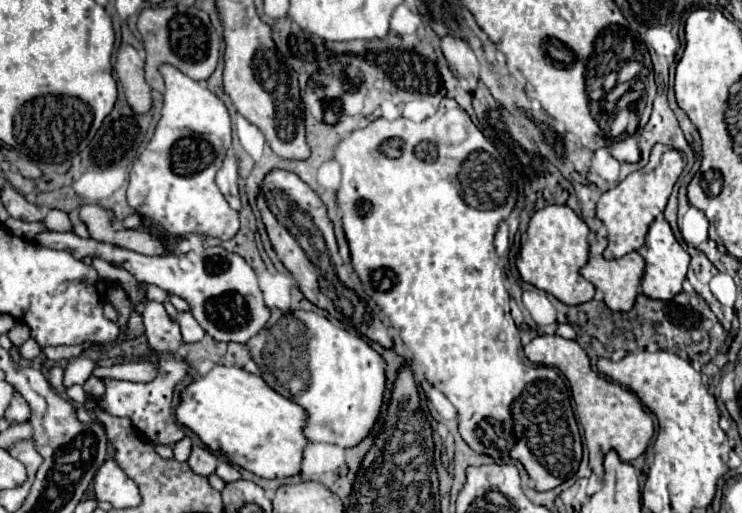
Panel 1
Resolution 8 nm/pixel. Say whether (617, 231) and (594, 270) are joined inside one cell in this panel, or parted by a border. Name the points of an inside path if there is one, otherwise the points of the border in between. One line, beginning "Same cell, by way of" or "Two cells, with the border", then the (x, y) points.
Two cells, with the border (605, 235), (607, 237), (607, 248), (604, 250), (603, 257), (606, 260), (617, 260), (626, 256), (626, 254), (630, 254), (630, 252), (638, 251)

